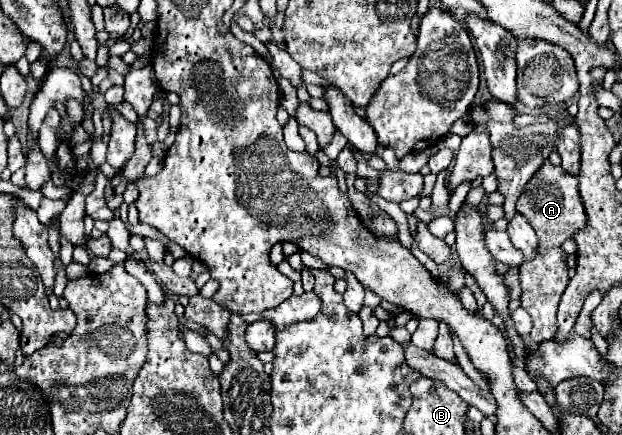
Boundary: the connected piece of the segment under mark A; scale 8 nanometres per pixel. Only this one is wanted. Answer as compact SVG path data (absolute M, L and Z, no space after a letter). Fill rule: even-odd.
M546 162L526 184L522 196L516 202L516 212L526 216L538 234L536 256L520 266L520 286L522 286L520 300L522 308L532 316L534 326L530 338L534 342L544 342L554 338L556 310L560 304L560 296L568 286L568 266L564 260L566 252L562 250L562 244L586 224L584 204L578 194L578 178Z

